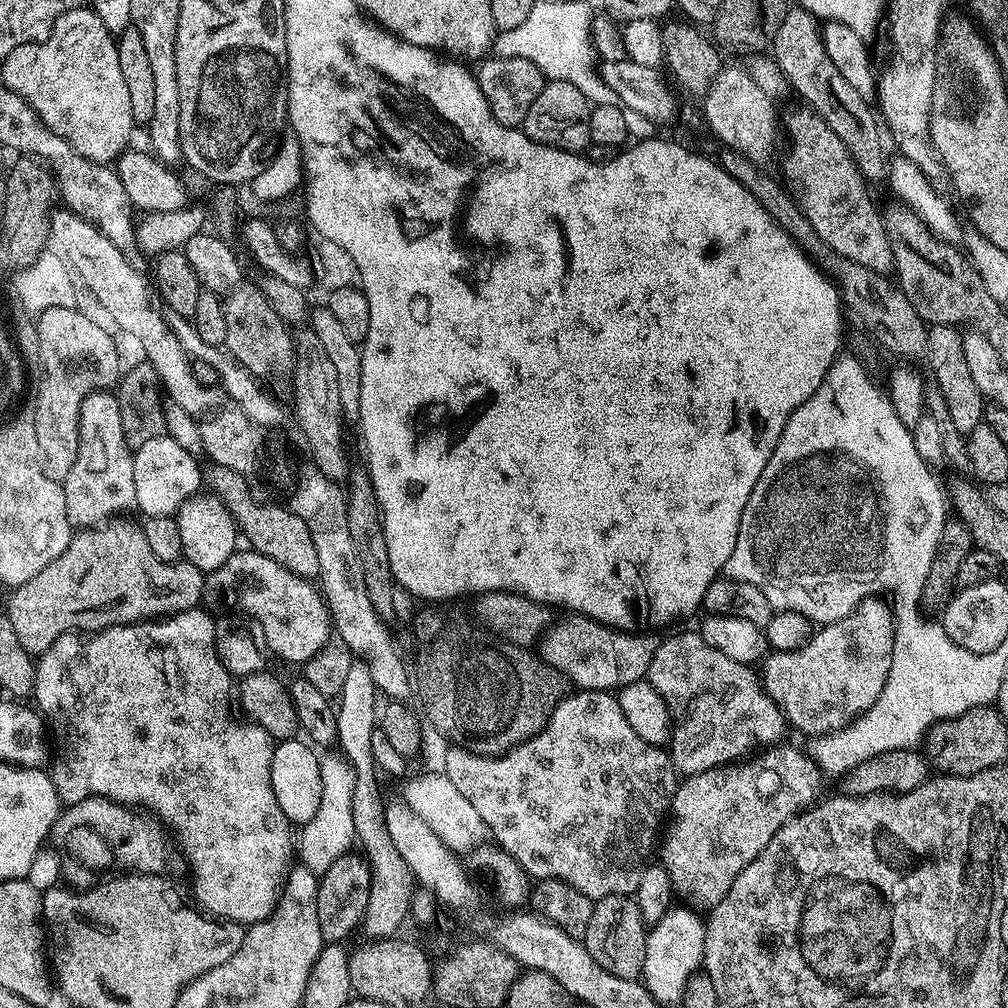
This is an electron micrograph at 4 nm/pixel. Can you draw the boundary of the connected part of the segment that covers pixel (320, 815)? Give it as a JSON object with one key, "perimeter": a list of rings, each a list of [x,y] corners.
{"perimeter":[[[333,750],[320,756],[322,800],[318,812],[298,832],[298,860],[311,872],[323,874],[347,852],[353,851],[356,832],[354,828],[353,801],[355,772],[339,751]]]}

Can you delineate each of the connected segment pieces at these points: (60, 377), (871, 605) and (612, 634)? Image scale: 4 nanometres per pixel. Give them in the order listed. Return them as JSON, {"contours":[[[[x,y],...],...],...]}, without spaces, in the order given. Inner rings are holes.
{"contours":[[[[48,308],[39,313],[36,324],[36,340],[40,343],[40,368],[42,379],[38,387],[41,389],[40,406],[36,415],[39,444],[44,448],[42,460],[44,472],[50,479],[64,481],[66,474],[74,466],[80,449],[80,411],[87,396],[92,392],[112,390],[117,387],[122,376],[120,368],[120,352],[112,341],[112,336],[96,320],[91,320],[86,313],[74,308]]],[[[869,598],[863,600],[858,607],[846,614],[846,618],[836,620],[832,624],[826,624],[817,627],[813,631],[810,642],[806,642],[806,646],[802,646],[798,650],[790,650],[789,652],[774,652],[769,651],[762,660],[762,666],[764,666],[764,676],[762,672],[762,688],[767,693],[769,699],[773,701],[780,708],[783,713],[785,721],[789,725],[792,724],[801,732],[802,735],[808,736],[807,738],[815,738],[818,736],[829,736],[832,732],[842,730],[847,724],[851,724],[866,710],[870,710],[874,706],[874,702],[878,702],[878,694],[882,694],[882,690],[886,686],[888,681],[888,675],[890,674],[890,662],[892,661],[892,638],[893,638],[893,625],[892,625],[892,609],[887,603],[883,604],[883,599]]],[[[573,615],[570,621],[555,628],[539,641],[539,655],[560,671],[560,675],[576,683],[577,689],[585,692],[612,692],[630,686],[630,682],[645,679],[650,670],[650,662],[654,662],[654,654],[658,650],[661,637],[648,630],[625,630],[612,628],[609,624],[600,624],[597,620],[589,620],[587,616]]]]}

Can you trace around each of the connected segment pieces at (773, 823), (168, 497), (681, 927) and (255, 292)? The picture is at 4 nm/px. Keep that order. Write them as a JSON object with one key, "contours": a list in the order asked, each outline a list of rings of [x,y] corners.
{"contours":[[[[783,744],[756,754],[761,756],[753,755],[739,762],[722,764],[693,776],[684,776],[679,781],[672,800],[670,823],[666,828],[668,837],[665,835],[662,840],[662,862],[671,874],[675,895],[679,899],[681,896],[684,899],[681,901],[687,902],[693,909],[715,908],[718,902],[726,898],[730,886],[734,886],[734,878],[738,878],[738,874],[742,874],[742,870],[746,870],[746,866],[750,866],[750,862],[754,862],[762,850],[766,850],[770,838],[778,834],[781,826],[805,808],[817,803],[821,795],[820,780],[822,781],[819,765],[807,751],[799,752],[798,749]]],[[[167,434],[150,438],[150,442],[142,442],[142,446],[133,451],[132,461],[136,508],[142,510],[144,516],[176,516],[180,507],[201,491],[201,461],[191,457]]],[[[669,907],[660,921],[651,925],[646,942],[642,983],[648,989],[648,993],[662,1006],[679,1005],[683,1001],[684,993],[688,991],[704,963],[705,917],[691,907],[676,907]]],[[[241,283],[224,300],[226,338],[223,347],[233,360],[237,360],[251,376],[261,381],[269,382],[279,376],[291,377],[298,365],[298,344],[292,341],[293,329],[278,318],[274,306],[270,306],[259,287],[255,283],[248,283]]]]}

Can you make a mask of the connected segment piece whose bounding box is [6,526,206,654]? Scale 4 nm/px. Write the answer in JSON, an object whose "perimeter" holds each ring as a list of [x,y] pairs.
{"perimeter":[[[102,526],[93,530],[80,530],[72,537],[72,541],[66,546],[66,550],[60,557],[55,558],[54,562],[50,562],[48,566],[40,574],[35,574],[34,578],[26,582],[25,585],[17,587],[12,597],[8,600],[8,612],[6,618],[10,622],[10,626],[14,626],[14,634],[18,634],[18,642],[22,642],[22,646],[27,652],[33,654],[43,654],[51,652],[57,647],[56,639],[64,636],[67,632],[88,632],[87,634],[95,634],[104,631],[105,628],[113,628],[115,624],[134,624],[137,622],[147,621],[149,618],[167,618],[178,612],[185,612],[191,608],[201,607],[204,592],[206,593],[206,576],[198,570],[198,566],[181,562],[179,564],[167,564],[162,562],[162,558],[157,558],[150,551],[150,546],[146,542],[143,531],[139,527],[136,528],[108,528],[112,526]]]}

